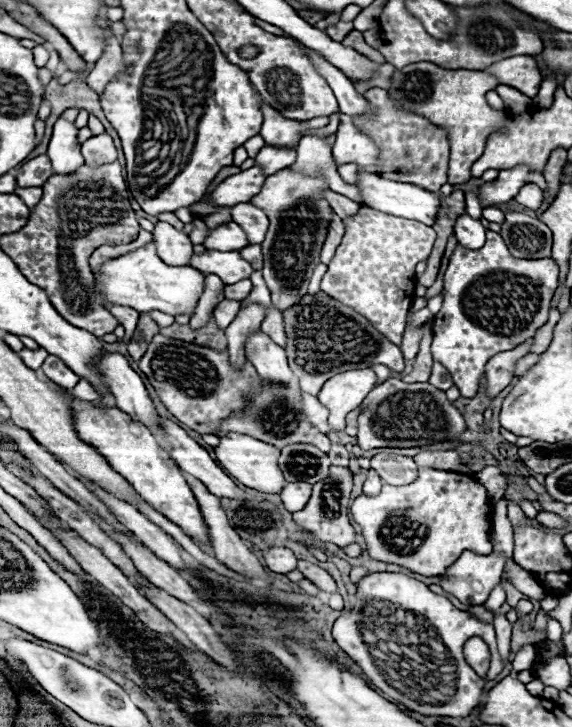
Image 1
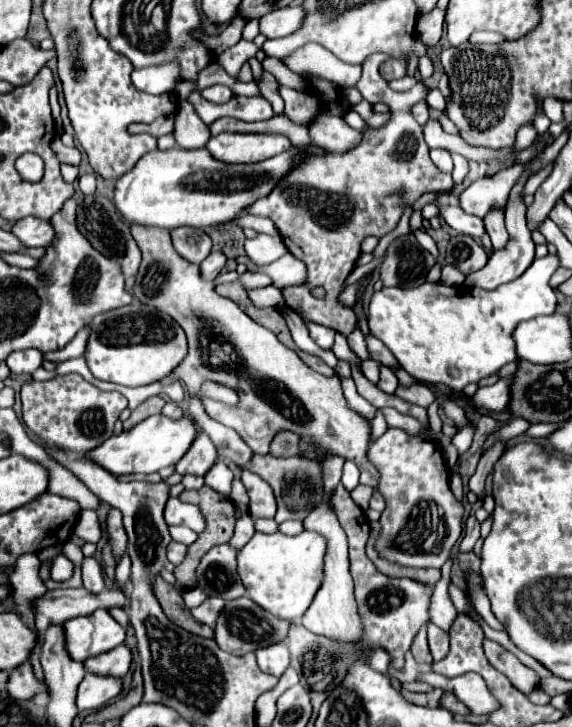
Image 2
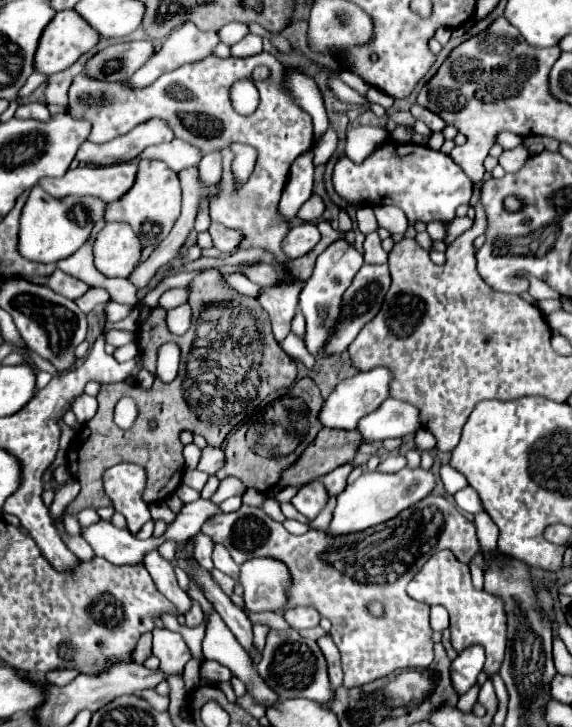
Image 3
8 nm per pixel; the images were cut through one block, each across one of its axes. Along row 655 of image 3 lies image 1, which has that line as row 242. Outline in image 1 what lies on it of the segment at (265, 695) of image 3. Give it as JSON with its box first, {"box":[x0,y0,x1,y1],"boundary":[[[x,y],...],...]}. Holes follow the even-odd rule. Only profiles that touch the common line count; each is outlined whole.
{"box":[204,222,248,252],"boundary":[[[226,222],[216,228],[208,228],[204,246],[206,250],[220,250],[220,252],[242,250],[244,246],[248,246],[248,238],[236,222]]]}

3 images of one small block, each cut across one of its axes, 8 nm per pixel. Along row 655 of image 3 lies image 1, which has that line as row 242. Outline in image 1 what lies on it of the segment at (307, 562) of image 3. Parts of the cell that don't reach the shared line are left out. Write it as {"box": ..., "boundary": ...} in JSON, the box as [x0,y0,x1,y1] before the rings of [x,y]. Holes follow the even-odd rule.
{"box":[322,206,436,346],"boundary":[[[362,206],[344,222],[344,238],[322,278],[322,290],[334,300],[354,308],[368,318],[390,342],[400,346],[406,314],[416,288],[416,266],[430,256],[436,232],[418,220],[396,218]]]}

